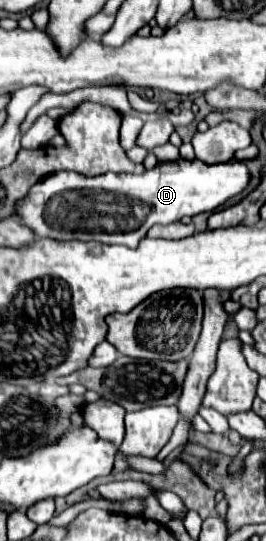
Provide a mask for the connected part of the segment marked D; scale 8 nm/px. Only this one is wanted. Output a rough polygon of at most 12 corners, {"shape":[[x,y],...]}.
{"shape":[[241,162],[43,176],[19,220],[37,238],[135,248],[155,224],[213,212]]}

